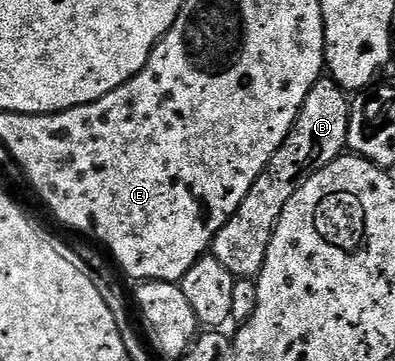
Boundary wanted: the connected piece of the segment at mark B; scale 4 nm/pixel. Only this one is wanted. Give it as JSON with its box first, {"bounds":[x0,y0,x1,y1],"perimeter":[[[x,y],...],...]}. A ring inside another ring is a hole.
{"bounds":[210,76,349,280],"perimeter":[[[321,76],[314,84],[314,88],[310,88],[310,92],[298,112],[296,123],[292,125],[292,131],[288,133],[286,140],[278,148],[278,152],[274,152],[274,156],[266,164],[266,168],[258,176],[258,180],[254,180],[250,192],[246,192],[246,200],[242,200],[242,204],[236,209],[234,216],[230,216],[228,223],[214,236],[210,247],[211,257],[216,258],[218,264],[222,264],[222,268],[226,268],[230,273],[236,275],[237,279],[255,280],[259,278],[262,268],[266,264],[266,252],[270,248],[270,240],[274,236],[276,225],[286,204],[290,204],[290,196],[294,196],[294,192],[298,192],[304,179],[314,176],[314,172],[326,168],[326,164],[330,164],[335,158],[341,157],[345,153],[349,105],[349,95],[343,88],[332,77]]]}

